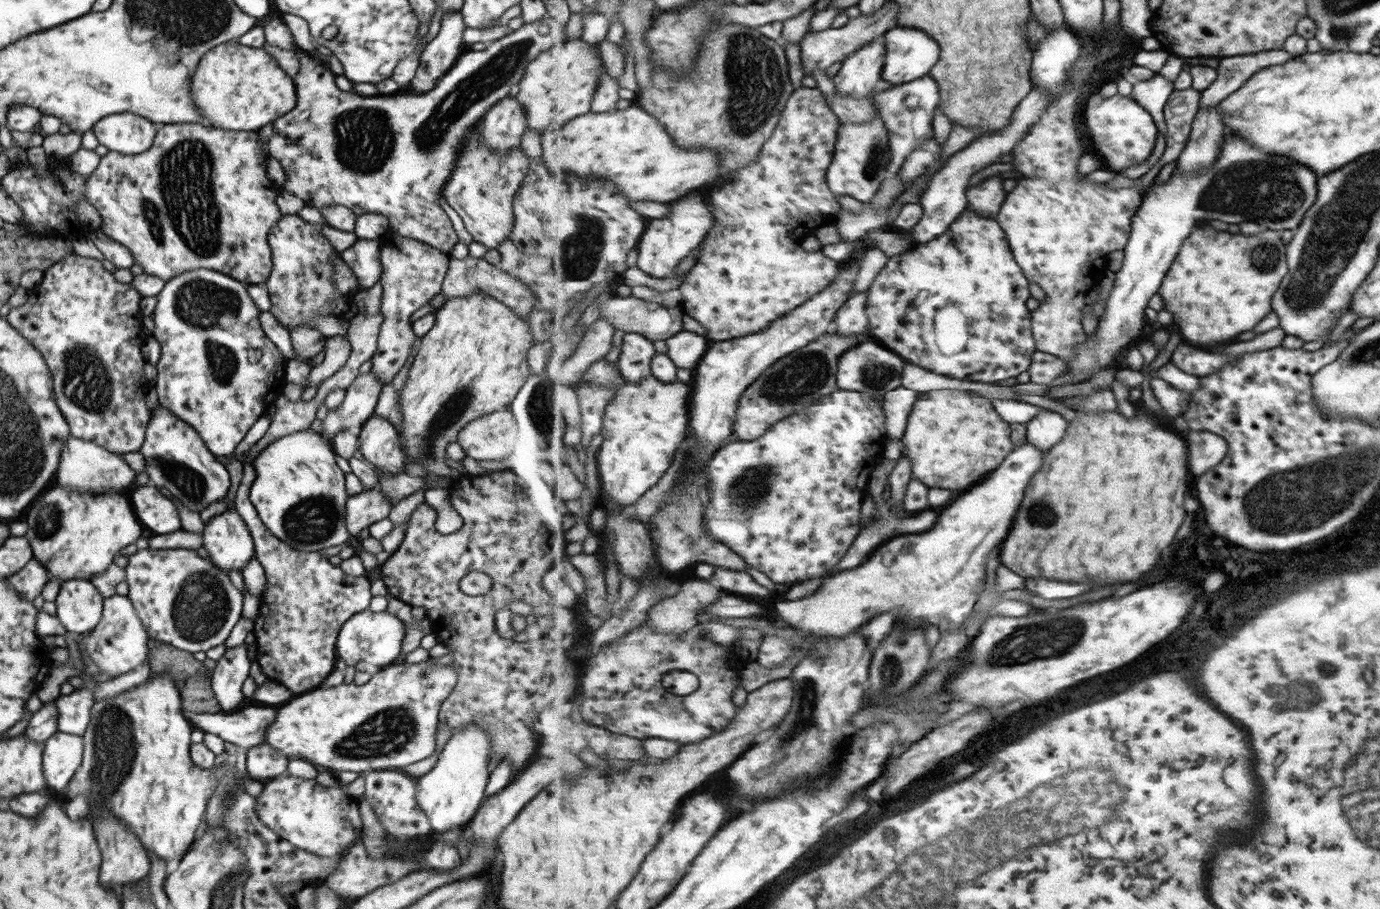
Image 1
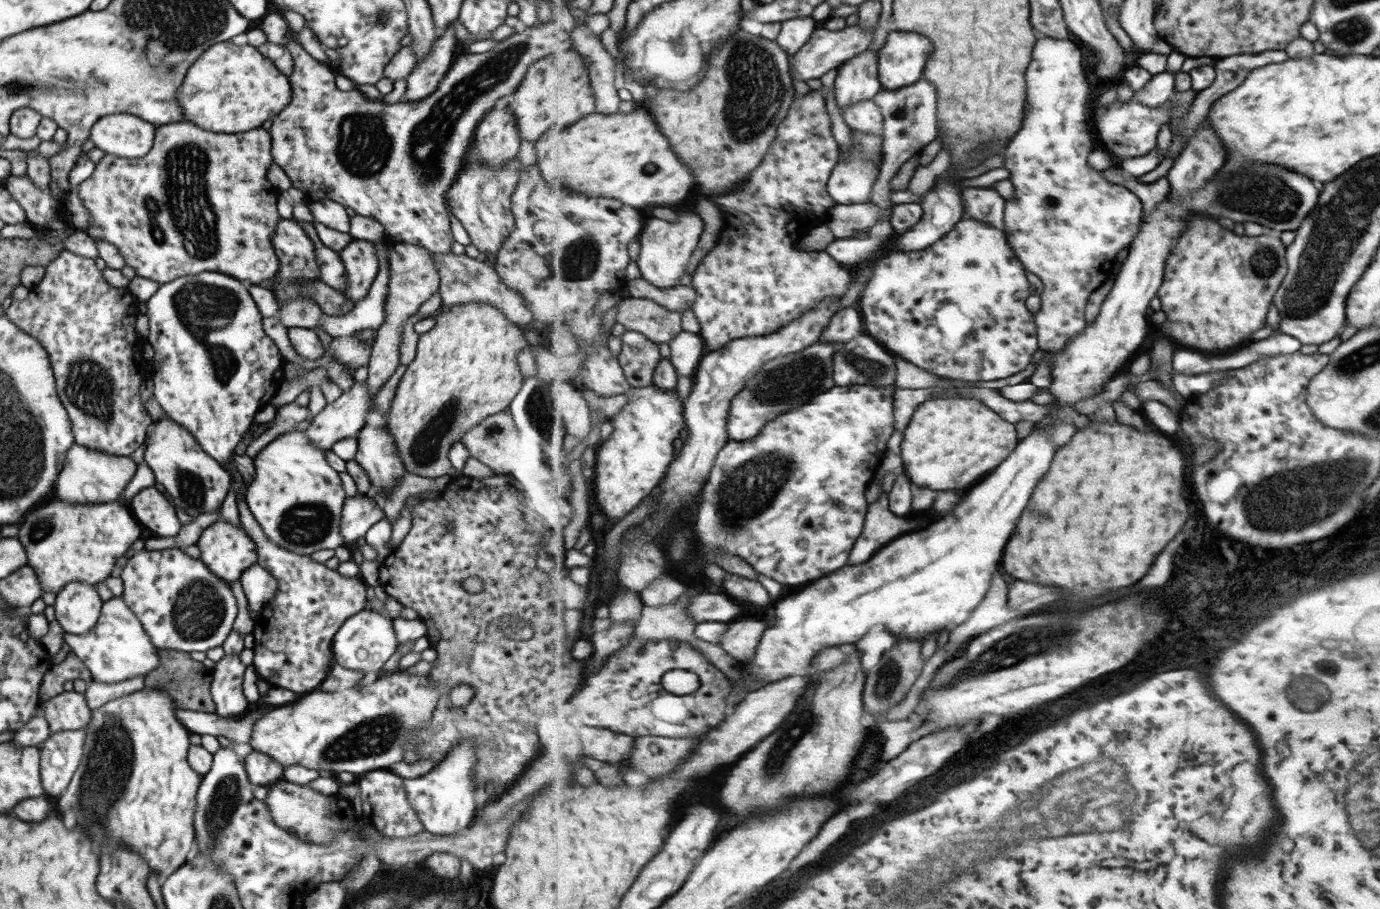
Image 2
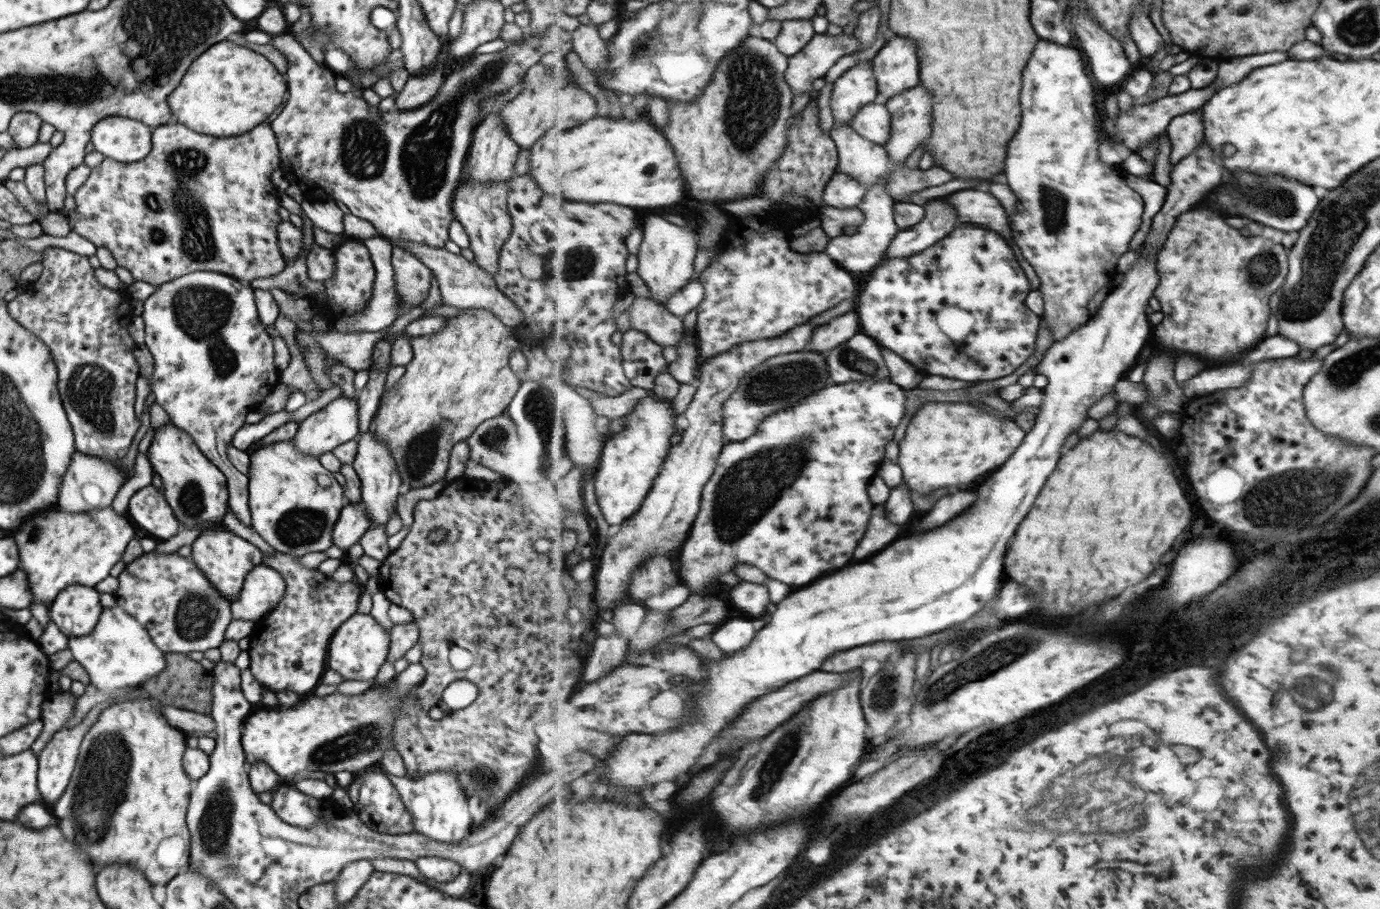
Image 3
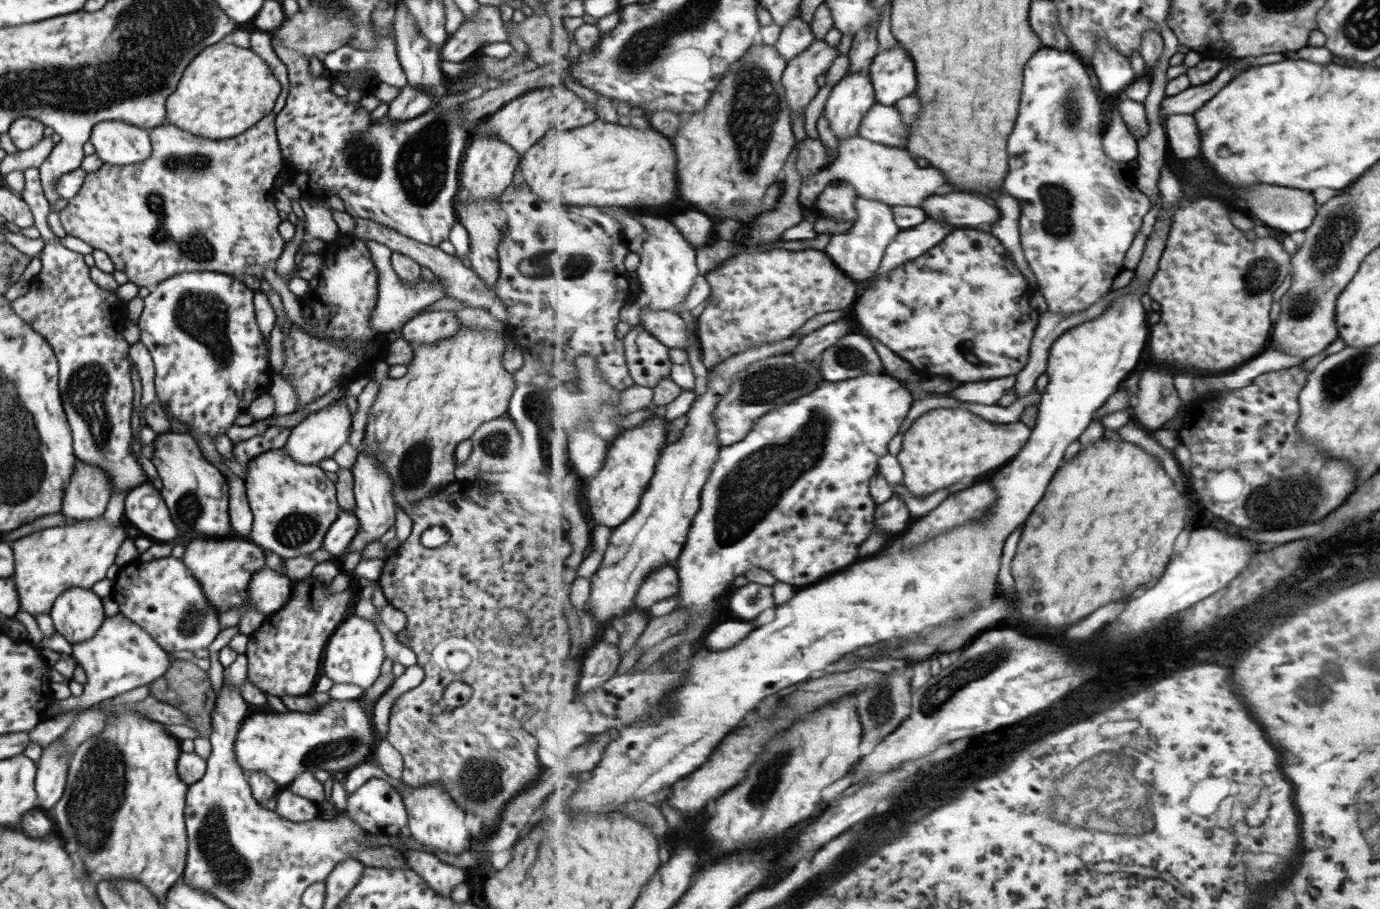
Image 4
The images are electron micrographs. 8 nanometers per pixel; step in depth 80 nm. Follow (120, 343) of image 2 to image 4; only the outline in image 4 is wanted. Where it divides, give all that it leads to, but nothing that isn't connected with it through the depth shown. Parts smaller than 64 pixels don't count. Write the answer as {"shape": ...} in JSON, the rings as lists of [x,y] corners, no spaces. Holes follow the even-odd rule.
{"shape":[[[26,168],[23,171],[24,174],[24,185],[22,191],[20,192],[20,196],[23,199],[23,202],[29,207],[31,211],[35,228],[39,231],[40,237],[42,238],[44,245],[39,251],[38,259],[40,260],[40,270],[38,274],[31,278],[27,283],[27,292],[22,296],[15,298],[10,301],[11,310],[17,315],[23,323],[31,327],[33,331],[36,331],[37,334],[41,335],[41,337],[49,344],[49,347],[53,350],[53,355],[55,355],[55,359],[57,360],[58,365],[58,390],[60,395],[60,401],[66,416],[67,424],[70,428],[70,435],[72,436],[72,452],[75,459],[79,462],[85,462],[85,464],[89,464],[89,466],[97,466],[98,469],[104,470],[108,477],[110,478],[110,483],[112,484],[112,494],[119,493],[124,490],[131,490],[134,486],[140,485],[141,483],[148,482],[148,478],[146,477],[143,469],[139,466],[139,464],[134,459],[133,455],[129,451],[129,442],[131,442],[131,411],[133,406],[133,384],[131,384],[131,374],[129,373],[129,369],[131,368],[131,362],[129,362],[128,349],[130,348],[127,345],[127,342],[123,340],[123,336],[121,333],[123,332],[124,327],[126,326],[127,318],[125,315],[125,302],[119,299],[114,291],[105,290],[99,288],[91,279],[89,268],[85,265],[83,261],[83,255],[73,252],[71,250],[67,250],[59,241],[58,238],[51,233],[50,225],[46,221],[46,217],[50,212],[48,204],[50,203],[45,197],[44,192],[42,191],[42,186],[40,185],[39,180],[39,168]]]}

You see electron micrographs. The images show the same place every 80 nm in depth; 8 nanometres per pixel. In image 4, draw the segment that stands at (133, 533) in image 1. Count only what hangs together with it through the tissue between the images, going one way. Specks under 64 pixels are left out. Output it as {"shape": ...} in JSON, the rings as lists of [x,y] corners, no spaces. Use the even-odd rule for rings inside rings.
{"shape":[[[99,515],[92,519],[71,519],[63,526],[43,528],[11,542],[14,558],[11,577],[16,586],[19,611],[32,615],[47,613],[55,598],[65,589],[90,589],[105,578],[107,568],[114,564],[115,552],[126,537],[123,522],[112,525]]]}

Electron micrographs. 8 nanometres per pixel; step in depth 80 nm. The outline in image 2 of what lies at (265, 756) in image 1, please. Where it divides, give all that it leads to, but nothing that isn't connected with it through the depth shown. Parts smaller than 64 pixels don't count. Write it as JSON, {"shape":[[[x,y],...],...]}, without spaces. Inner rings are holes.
{"shape":[[[251,750],[243,761],[246,775],[253,786],[267,787],[282,776],[282,766],[267,754]]]}

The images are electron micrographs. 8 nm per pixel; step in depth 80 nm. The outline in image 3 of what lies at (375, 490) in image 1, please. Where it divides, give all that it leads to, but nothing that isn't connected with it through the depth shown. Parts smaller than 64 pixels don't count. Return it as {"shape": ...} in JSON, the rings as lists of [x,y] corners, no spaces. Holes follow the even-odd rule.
{"shape":[[[361,502],[345,503],[332,528],[332,545],[345,552],[352,544],[358,542],[370,526],[370,518],[366,516],[367,513]]]}

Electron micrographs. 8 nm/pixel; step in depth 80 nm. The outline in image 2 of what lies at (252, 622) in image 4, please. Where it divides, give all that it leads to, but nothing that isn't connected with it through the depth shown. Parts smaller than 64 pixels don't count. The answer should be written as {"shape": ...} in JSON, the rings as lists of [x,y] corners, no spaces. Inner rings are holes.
{"shape":[[[218,518],[205,528],[195,545],[200,552],[198,559],[226,585],[237,580],[245,568],[256,562],[254,542],[241,527],[230,525],[225,519]]]}

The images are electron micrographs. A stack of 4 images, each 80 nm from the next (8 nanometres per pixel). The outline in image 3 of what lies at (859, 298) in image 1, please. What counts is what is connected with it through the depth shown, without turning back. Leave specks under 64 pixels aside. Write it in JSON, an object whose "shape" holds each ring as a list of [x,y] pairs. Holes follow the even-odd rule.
{"shape":[[[851,309],[831,319],[827,324],[819,325],[813,332],[813,339],[809,341],[807,350],[825,355],[861,332],[859,313]]]}

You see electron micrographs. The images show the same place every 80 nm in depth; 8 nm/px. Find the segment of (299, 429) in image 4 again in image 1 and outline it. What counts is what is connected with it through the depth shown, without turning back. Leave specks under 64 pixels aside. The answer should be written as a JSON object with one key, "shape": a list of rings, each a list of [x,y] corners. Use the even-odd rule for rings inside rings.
{"shape":[[[371,371],[358,374],[345,389],[342,403],[334,410],[328,409],[323,419],[321,431],[316,432],[328,443],[336,438],[341,429],[357,432],[362,424],[374,412],[381,382],[375,378]]]}

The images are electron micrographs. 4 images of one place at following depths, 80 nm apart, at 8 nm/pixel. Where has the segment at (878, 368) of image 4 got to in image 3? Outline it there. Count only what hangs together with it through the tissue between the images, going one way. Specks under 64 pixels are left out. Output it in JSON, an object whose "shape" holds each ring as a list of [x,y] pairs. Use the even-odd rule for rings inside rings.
{"shape":[[[864,332],[827,352],[834,385],[861,380],[889,380],[892,372],[881,354],[882,346]]]}

